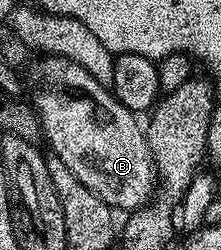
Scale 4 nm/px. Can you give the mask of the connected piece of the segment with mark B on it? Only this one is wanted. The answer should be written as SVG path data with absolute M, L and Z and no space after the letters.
M43 54L39 59L39 63L30 71L28 99L38 113L38 120L42 122L42 134L45 142L50 142L49 150L58 155L68 169L72 169L80 185L88 185L88 189L92 189L92 193L96 193L96 197L100 197L100 201L112 209L118 210L119 207L123 213L129 213L146 206L156 190L156 172L143 124L138 124L139 116L129 111L114 96L113 90L100 85L80 64L56 55Z

